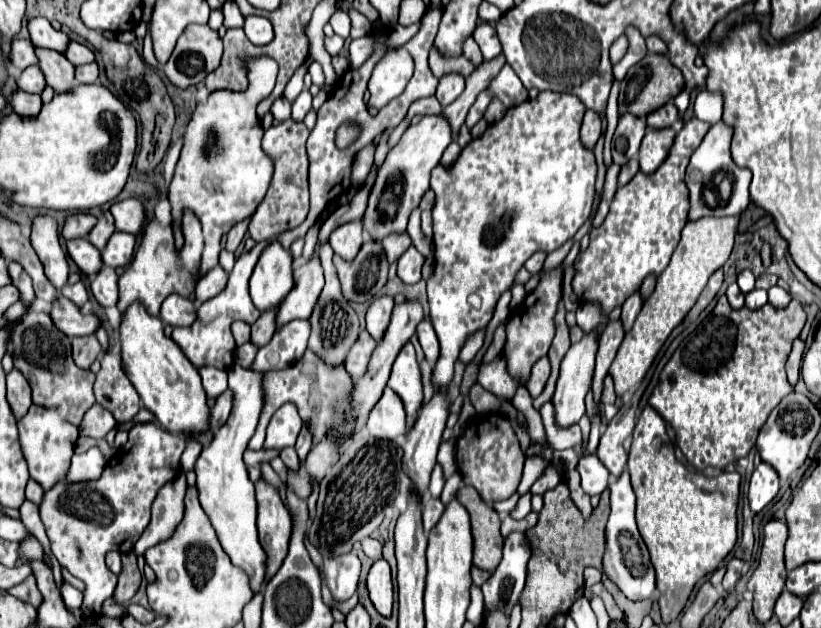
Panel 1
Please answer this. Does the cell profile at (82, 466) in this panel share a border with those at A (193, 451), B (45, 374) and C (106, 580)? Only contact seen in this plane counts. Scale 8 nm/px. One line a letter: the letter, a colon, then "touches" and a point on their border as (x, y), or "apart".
A: apart
B: apart
C: touches (89, 479)

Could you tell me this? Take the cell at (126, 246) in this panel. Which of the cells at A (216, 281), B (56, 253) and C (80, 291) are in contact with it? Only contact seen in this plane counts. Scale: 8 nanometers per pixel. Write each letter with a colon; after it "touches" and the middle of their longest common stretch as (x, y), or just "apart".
A: apart
B: apart
C: apart

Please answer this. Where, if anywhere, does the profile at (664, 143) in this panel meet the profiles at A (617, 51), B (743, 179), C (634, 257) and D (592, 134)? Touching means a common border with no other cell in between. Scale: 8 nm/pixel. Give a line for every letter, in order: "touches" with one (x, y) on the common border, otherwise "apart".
A: apart
B: apart
C: touches (663, 161)
D: apart

